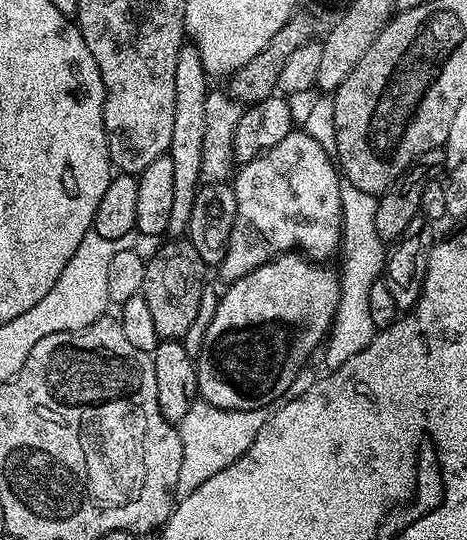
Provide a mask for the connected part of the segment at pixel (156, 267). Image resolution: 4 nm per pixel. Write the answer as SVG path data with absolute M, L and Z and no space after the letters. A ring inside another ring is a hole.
M187 239L168 240L163 242L165 245L153 257L147 258L142 296L146 299L146 304L150 306L154 328L158 331L160 338L175 341L183 339L186 330L190 328L190 323L194 323L198 303L202 303L202 291L206 287L206 281L204 281L206 266L202 255L194 251L194 247Z

